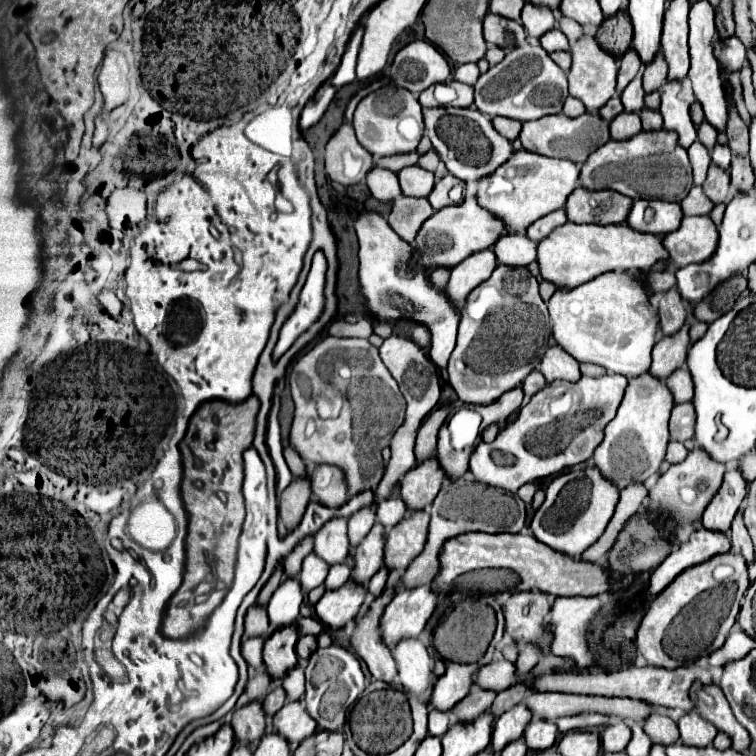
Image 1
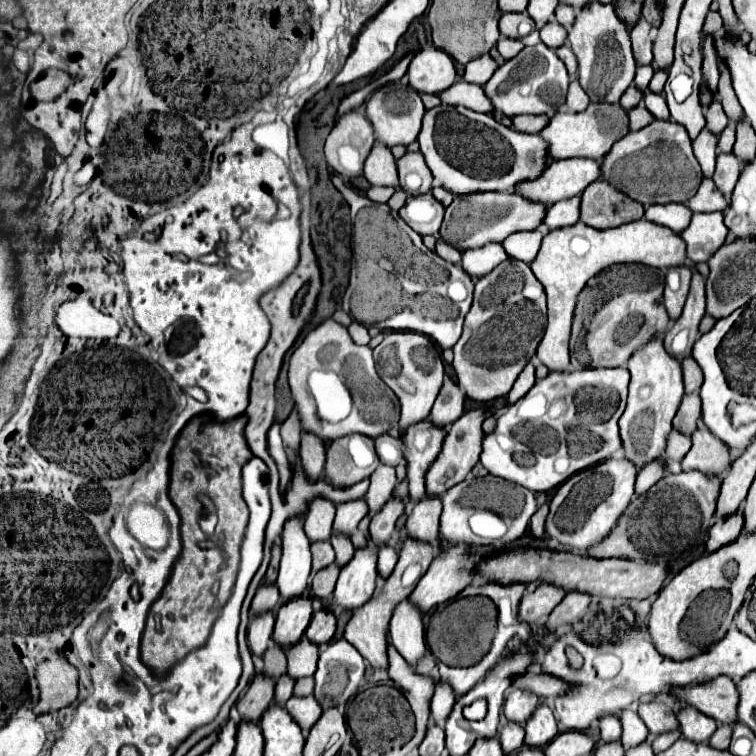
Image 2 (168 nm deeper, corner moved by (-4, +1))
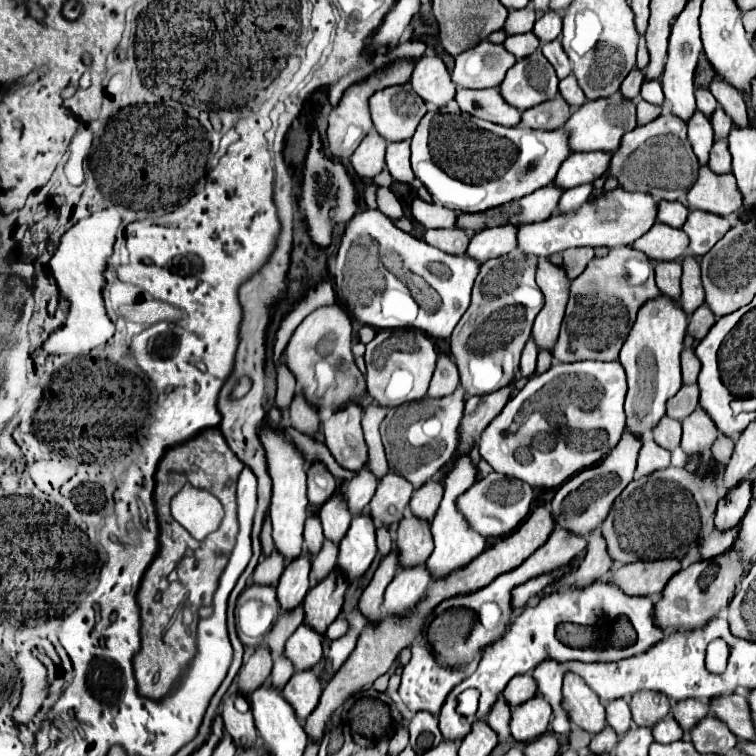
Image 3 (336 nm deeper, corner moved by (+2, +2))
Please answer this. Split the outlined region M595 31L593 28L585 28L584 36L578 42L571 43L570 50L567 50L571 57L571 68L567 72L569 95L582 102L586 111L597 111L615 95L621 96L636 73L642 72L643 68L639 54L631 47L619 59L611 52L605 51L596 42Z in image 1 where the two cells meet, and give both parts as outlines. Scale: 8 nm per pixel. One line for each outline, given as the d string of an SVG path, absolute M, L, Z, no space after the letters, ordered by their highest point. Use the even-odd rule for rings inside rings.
M585 28L584 36L578 42L571 43L570 50L567 50L571 57L571 68L567 72L569 95L582 102L586 111L597 111L615 96L619 70L619 59L596 42L595 31L593 28Z
M631 47L625 51L619 58L619 70L617 73L617 84L615 87L615 95L621 96L626 86L636 76L636 73L642 72L643 64L640 61L639 54Z

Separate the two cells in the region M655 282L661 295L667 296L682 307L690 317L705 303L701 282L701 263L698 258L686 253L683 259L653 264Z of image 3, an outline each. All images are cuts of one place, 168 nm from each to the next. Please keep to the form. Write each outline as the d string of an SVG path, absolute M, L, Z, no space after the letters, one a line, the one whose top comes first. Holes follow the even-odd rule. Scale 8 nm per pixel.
M686 253L680 260L683 267L681 276L681 296L677 300L682 311L690 317L705 303L705 293L701 282L701 263L698 258Z
M680 260L657 262L653 264L655 282L661 295L676 302L681 296L681 276L683 267Z

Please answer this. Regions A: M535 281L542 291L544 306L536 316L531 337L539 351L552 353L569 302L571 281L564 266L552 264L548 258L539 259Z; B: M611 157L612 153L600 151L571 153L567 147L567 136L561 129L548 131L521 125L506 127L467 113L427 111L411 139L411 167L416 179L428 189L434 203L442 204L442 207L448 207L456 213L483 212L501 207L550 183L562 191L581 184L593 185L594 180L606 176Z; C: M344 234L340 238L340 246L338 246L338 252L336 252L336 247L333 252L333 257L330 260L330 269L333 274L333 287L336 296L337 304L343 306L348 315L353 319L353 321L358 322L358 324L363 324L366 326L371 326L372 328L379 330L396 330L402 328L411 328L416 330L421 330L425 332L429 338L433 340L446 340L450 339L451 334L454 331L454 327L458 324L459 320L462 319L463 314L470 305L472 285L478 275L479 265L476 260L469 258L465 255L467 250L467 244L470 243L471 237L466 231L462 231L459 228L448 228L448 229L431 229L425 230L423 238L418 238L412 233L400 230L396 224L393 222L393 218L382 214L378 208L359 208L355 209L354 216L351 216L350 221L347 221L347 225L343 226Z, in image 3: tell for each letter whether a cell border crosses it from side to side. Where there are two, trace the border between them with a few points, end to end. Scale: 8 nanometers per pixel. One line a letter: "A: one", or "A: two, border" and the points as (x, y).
A: one
B: two, border (571, 153), (557, 168), (553, 182)
C: two, border (422, 239), (447, 253), (464, 254)

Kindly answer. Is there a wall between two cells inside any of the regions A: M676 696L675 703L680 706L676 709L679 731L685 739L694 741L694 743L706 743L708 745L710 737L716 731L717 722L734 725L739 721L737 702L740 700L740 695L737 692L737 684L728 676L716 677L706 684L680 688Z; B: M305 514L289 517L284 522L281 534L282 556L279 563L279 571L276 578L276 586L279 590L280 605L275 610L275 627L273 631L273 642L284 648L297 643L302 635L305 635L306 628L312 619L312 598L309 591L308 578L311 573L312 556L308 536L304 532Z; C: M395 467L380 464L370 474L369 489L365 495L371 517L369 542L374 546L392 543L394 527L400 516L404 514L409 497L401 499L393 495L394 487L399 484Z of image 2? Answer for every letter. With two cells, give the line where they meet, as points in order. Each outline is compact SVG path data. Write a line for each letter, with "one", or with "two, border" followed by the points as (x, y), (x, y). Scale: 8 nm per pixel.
A: two, border (680, 706), (691, 704), (717, 721)
B: two, border (308, 591), (294, 596), (280, 604)
C: two, border (393, 496), (381, 507), (371, 518)

